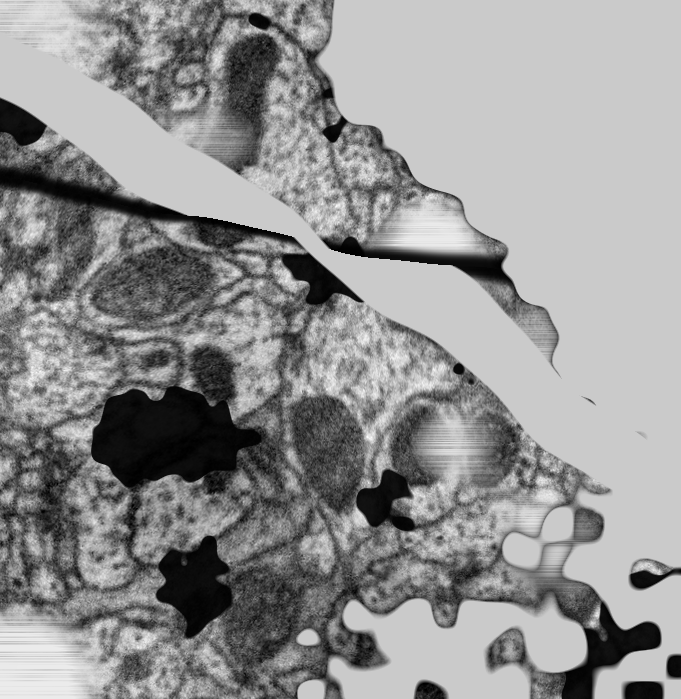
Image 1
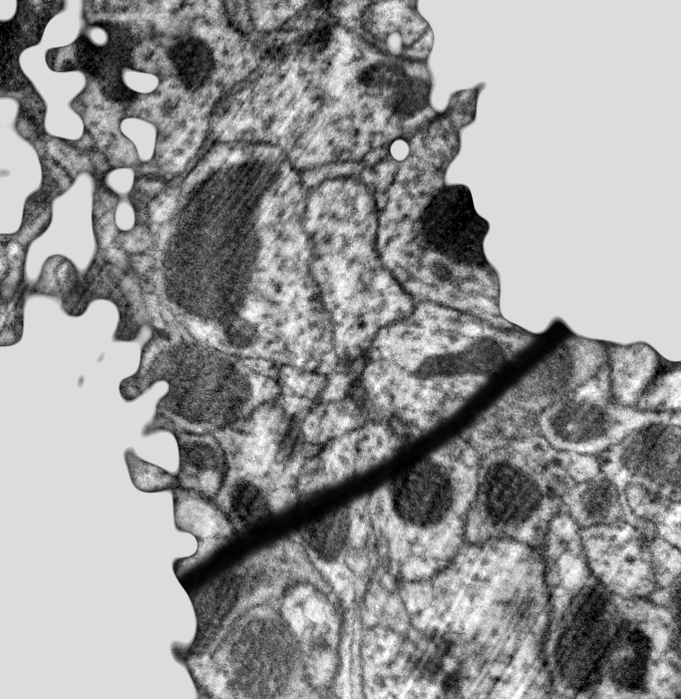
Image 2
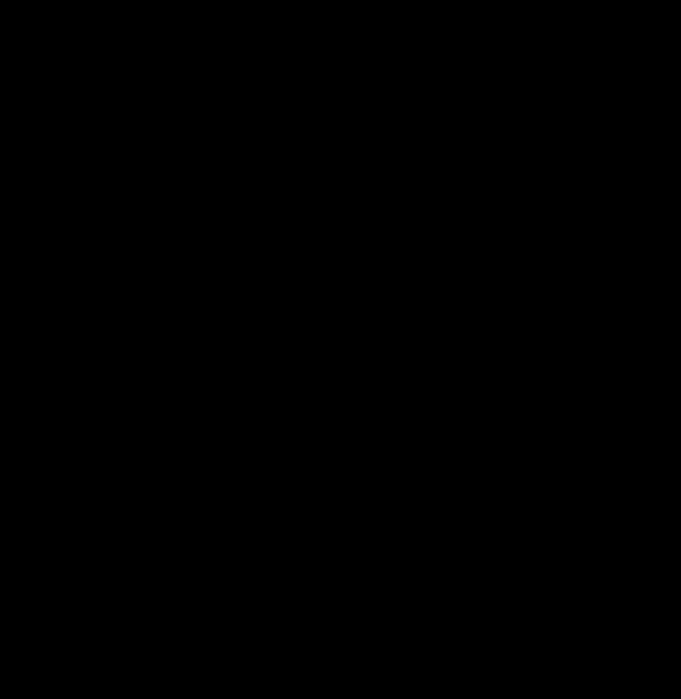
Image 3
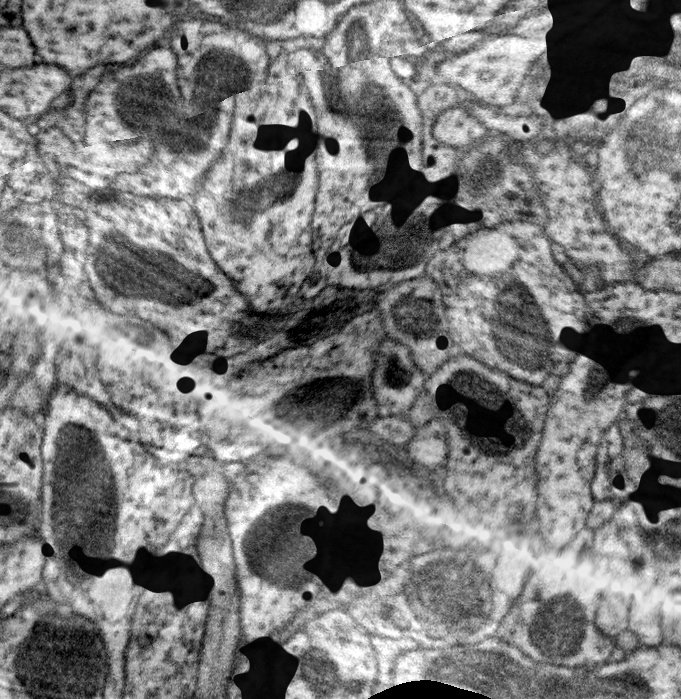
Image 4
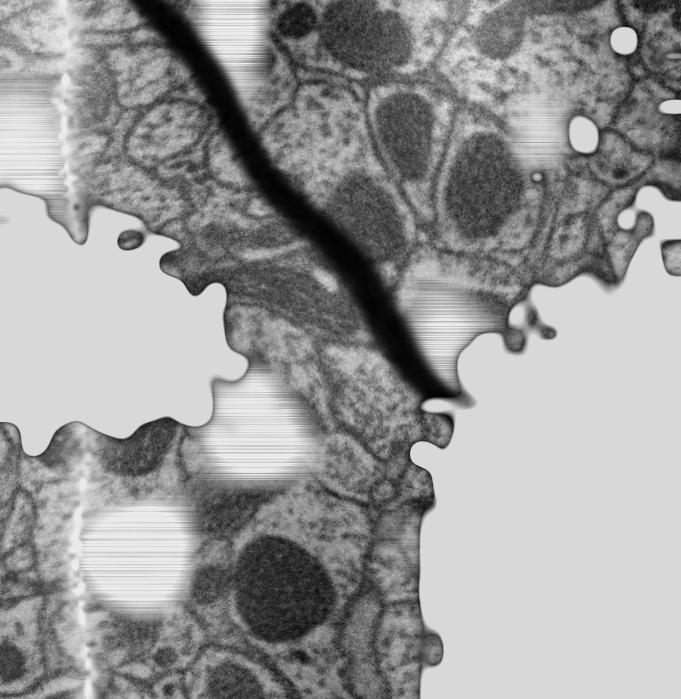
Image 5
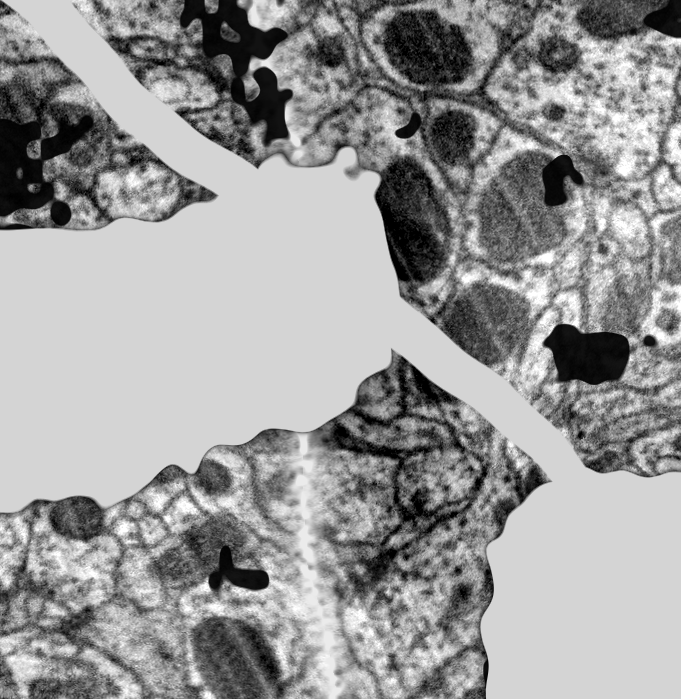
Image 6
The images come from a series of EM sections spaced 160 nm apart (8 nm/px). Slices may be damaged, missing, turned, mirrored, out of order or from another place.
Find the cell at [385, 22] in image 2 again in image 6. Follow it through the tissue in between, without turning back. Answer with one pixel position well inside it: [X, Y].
[449, 39]

